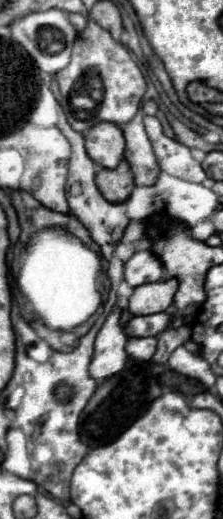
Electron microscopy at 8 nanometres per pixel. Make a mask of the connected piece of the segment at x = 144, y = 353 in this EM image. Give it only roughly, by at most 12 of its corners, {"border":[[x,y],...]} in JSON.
{"border":[[129,338],[127,354],[135,362],[153,358],[157,338]]}

